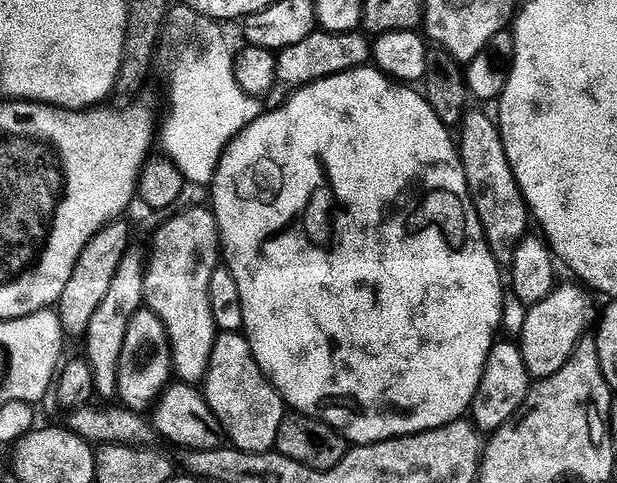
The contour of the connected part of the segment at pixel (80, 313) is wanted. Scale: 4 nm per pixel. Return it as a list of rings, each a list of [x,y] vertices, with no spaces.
[[[125,218],[110,220],[89,239],[89,245],[78,258],[75,270],[59,301],[59,315],[66,329],[84,329],[95,312],[99,310],[99,306],[103,306],[103,300],[107,298],[107,292],[111,290],[111,284],[115,282],[115,276],[125,255],[131,251],[132,244],[129,243],[132,240],[133,228],[125,221]]]

